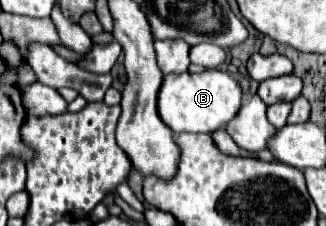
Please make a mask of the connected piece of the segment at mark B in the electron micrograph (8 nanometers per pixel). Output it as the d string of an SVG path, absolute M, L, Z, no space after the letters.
M206 70L202 74L184 72L180 76L170 74L164 78L164 86L160 88L160 100L158 110L160 118L178 134L178 132L216 132L224 130L228 122L238 114L242 106L242 88L240 84L222 70Z

